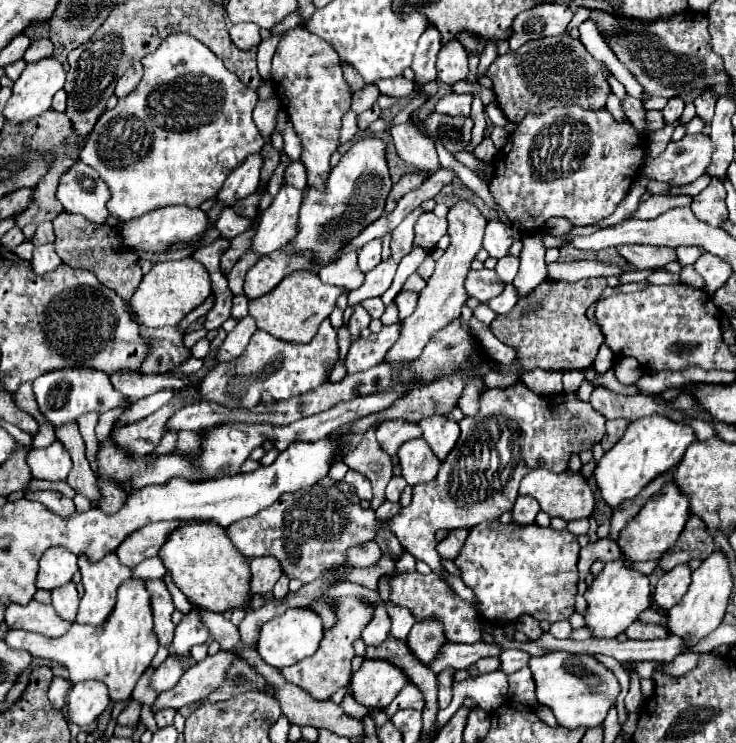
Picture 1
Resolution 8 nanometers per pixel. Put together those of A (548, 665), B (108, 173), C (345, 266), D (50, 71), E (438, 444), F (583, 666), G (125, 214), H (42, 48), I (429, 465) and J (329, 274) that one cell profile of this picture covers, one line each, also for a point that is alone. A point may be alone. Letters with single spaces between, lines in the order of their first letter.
A F
B G
C J
D
E
H
I

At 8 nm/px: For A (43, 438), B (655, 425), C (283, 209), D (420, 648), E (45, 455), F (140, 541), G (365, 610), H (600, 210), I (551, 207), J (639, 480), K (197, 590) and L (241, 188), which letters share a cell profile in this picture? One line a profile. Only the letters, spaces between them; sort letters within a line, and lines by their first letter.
A
B J
C
D
E
F
G
H I
K
L

